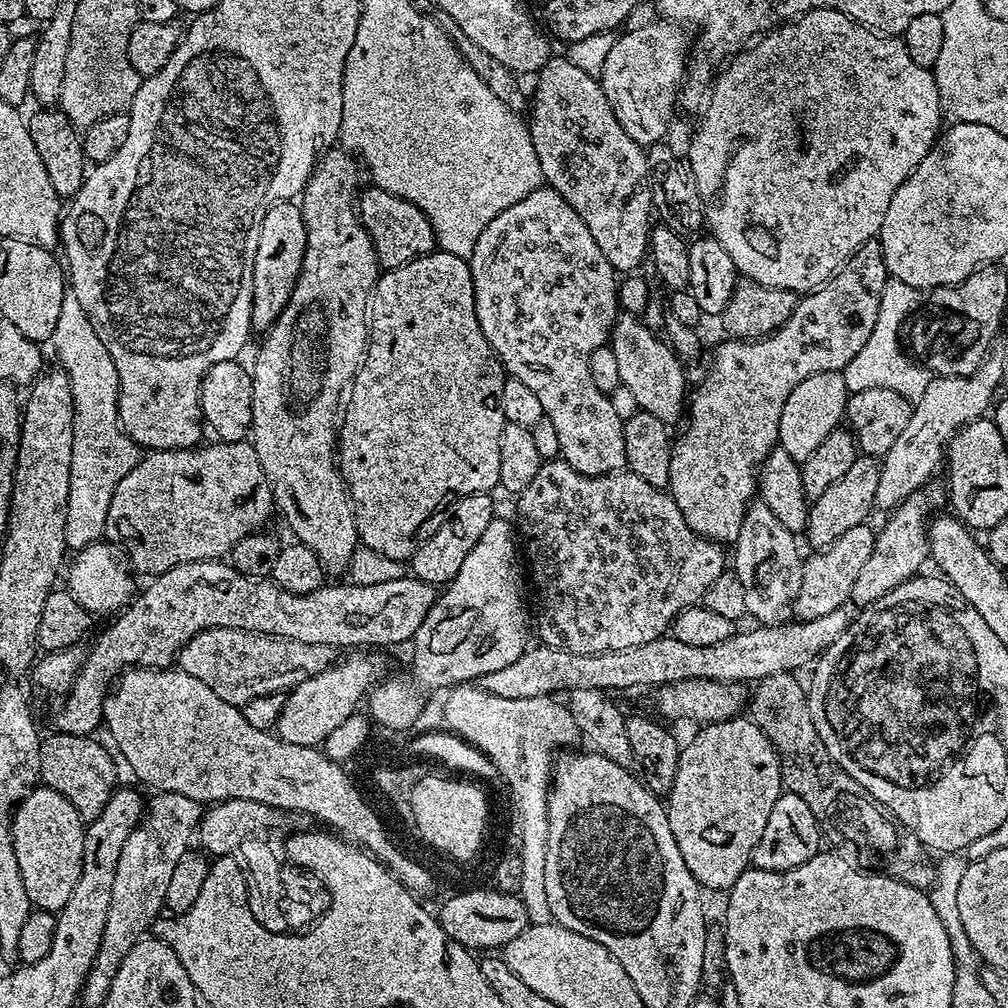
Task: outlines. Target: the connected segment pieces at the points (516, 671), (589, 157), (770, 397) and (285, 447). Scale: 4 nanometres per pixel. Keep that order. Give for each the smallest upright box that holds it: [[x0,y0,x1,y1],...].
[[478,606,854,698],[528,54,689,290],[666,239,889,546],[250,146,381,577]]

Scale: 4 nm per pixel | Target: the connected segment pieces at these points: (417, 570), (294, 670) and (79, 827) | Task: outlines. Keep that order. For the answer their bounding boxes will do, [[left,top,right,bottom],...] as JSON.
[[411,492,494,585],[178,628,337,706],[12,788,85,914]]

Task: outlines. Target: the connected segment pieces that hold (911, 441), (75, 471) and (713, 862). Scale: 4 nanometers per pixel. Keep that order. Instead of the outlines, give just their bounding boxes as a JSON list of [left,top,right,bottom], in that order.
[[876,346,1006,510],[50,291,142,550],[666,715,782,890]]

